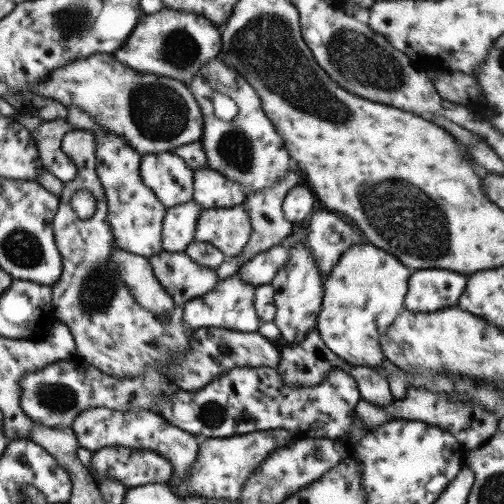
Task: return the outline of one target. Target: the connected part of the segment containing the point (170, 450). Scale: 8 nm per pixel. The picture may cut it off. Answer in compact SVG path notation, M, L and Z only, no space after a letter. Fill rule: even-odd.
M90 407L80 412L71 428L76 434L81 448L97 452L105 447L124 446L132 450L150 450L160 454L171 463L170 486L181 486L186 471L192 467L198 455L199 443L194 435L169 424L158 412L148 409L119 411L106 407Z

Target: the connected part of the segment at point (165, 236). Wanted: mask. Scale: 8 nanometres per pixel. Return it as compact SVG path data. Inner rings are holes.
M193 200L167 208L162 227L162 249L175 253L184 252L195 240L194 232L202 210Z

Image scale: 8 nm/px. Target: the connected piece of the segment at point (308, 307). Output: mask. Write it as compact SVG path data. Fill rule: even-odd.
M298 241L290 249L290 259L280 268L276 277L271 282L275 291L276 314L274 324L280 329L280 336L292 344L302 343L308 336L308 332L315 330L317 315L320 312L324 282L318 271L318 265L314 261L312 251L308 249L305 242Z

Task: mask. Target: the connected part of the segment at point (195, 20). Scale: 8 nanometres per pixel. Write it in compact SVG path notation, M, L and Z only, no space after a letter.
M164 7L160 12L144 15L118 50L114 57L141 74L174 78L189 84L200 67L220 54L221 34L218 26L204 16Z

